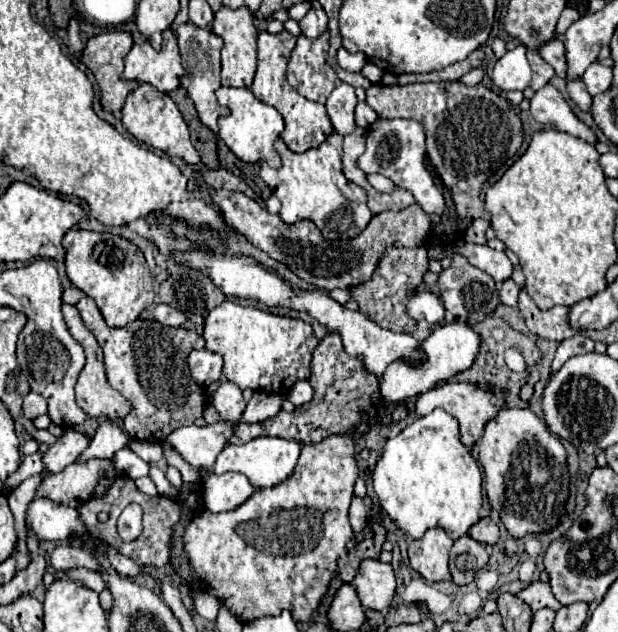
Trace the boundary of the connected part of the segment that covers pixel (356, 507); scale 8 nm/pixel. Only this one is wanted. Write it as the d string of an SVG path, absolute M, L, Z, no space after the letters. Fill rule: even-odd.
M357 496L353 498L351 508L349 508L349 522L351 522L355 532L361 532L367 526L367 508L365 508L365 502L361 498L357 498Z

